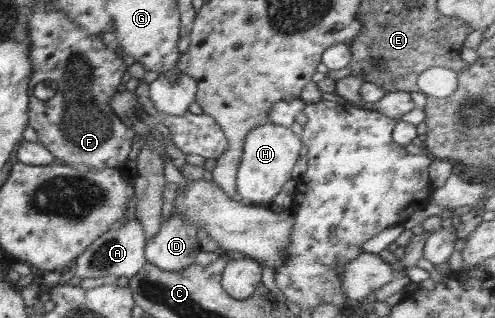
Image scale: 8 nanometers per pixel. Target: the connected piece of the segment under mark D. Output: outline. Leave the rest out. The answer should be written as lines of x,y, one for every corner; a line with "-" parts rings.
174,209
171,216
162,221
158,235
145,241
145,258
152,265
168,272
185,269
196,261
201,251
198,229
186,223
184,217

